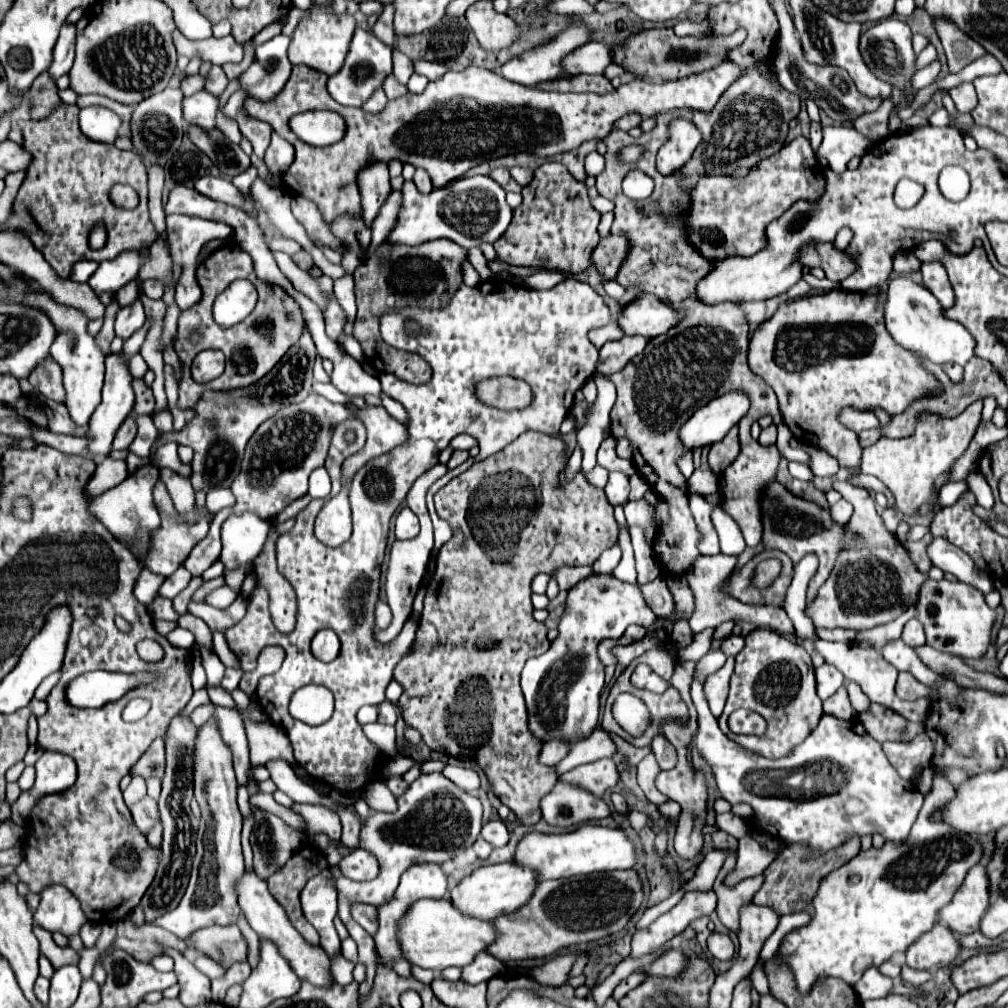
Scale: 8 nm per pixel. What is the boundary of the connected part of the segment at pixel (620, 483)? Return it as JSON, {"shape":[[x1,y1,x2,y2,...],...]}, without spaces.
{"shape":[[610,473,610,479,608,479,608,485,604,487,604,491,606,491,608,503,612,507,626,505,628,503,628,491,630,491,628,477,622,473]]}

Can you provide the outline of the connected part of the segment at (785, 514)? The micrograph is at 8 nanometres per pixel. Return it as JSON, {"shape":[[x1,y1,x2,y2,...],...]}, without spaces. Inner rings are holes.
{"shape":[[774,481,772,487,768,487,764,491,762,497,762,525,764,525,764,545,768,549,780,549,784,551,794,565,806,555,806,553,818,553,820,565,816,575,810,581,808,587,808,601,812,601,812,593,816,593,816,589,826,581,834,561,836,561,836,553,844,547,844,539,842,539,842,529,840,525,836,525,830,517,830,511,820,509,814,503,808,503,800,497,794,497,786,487,782,487,778,481]]}

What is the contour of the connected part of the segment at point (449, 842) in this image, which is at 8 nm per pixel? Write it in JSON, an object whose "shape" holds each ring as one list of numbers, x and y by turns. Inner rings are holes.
{"shape":[[424,773,420,775,410,789,398,799,396,813,372,813,360,833,360,847,372,851,380,861,380,875,374,881,355,882,342,876,338,867,332,868,338,892,338,913,346,925,350,937,358,943,360,961,366,963,366,979,358,983,358,997,364,997,372,991,372,979,376,969,374,957,374,939,352,921,350,903,362,901,381,905,392,899,392,893,398,887,400,875,414,863,444,863,456,853,470,847,482,829,482,803,478,797,468,795,464,789,454,785,442,773]]}

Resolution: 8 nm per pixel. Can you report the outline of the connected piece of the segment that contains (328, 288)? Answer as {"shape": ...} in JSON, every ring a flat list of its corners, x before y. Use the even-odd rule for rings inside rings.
{"shape":[[276,251,274,257,276,257,276,261,278,261,282,273,294,283,294,287,300,289,300,291,304,291,304,295,312,297,312,301,318,301,320,309,324,311,328,299,334,296,332,277,322,275,322,277,316,279,316,277,308,275,308,273,302,271,302,269,300,269,300,267,298,267,286,253]]}

